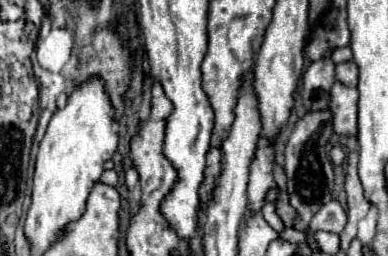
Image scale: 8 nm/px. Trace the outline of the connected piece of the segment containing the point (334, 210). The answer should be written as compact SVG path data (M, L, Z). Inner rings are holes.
M331 201L319 209L319 213L311 221L311 233L315 231L331 231L331 233L341 233L347 223L347 213L337 201Z

